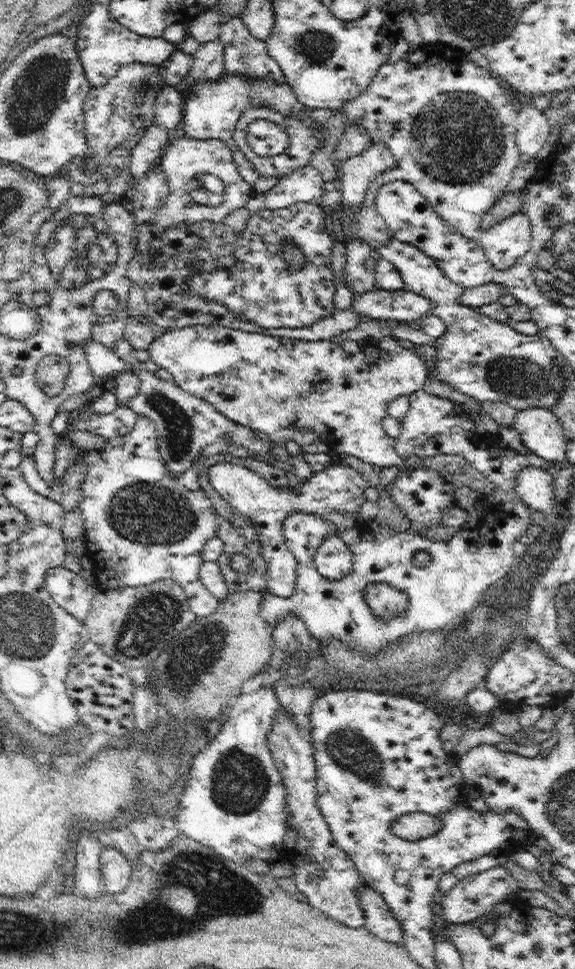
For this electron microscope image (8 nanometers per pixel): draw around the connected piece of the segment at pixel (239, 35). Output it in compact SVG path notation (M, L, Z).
M240 16L224 22L221 34L216 40L219 40L224 47L224 74L235 74L242 78L249 78L249 80L254 80L254 78L255 80L273 80L274 82L282 80L283 72L280 65L269 57L265 41L258 40L255 36L250 35Z

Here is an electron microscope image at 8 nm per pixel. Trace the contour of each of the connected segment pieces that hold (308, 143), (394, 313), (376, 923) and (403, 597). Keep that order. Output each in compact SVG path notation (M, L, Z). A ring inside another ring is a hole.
M252 104L248 108L245 108L244 112L238 117L235 129L233 130L233 141L237 144L239 150L245 154L245 157L249 160L249 164L259 174L259 178L272 178L272 176L283 177L300 167L308 165L312 154L322 144L324 136L326 136L326 131L324 131L323 125L312 127L312 125L308 125L308 121L304 117L300 117L300 115L284 115L284 113L280 113L266 104ZM256 119L274 121L276 124L282 126L284 131L288 132L289 146L282 154L264 157L256 155L250 149L250 146L246 142L246 127Z
M374 288L352 298L352 311L364 317L399 322L414 322L432 310L432 301L408 289Z
M360 885L357 899L360 909L364 911L364 927L378 939L402 946L404 944L402 925L392 915L392 910L383 896L368 885Z
M382 581L366 585L362 596L372 614L382 622L398 614L402 616L409 606L407 594Z

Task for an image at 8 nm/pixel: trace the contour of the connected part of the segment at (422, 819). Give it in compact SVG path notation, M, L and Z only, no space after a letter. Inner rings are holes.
M411 812L396 817L390 825L389 831L404 840L415 840L430 837L441 827L439 818L425 812Z

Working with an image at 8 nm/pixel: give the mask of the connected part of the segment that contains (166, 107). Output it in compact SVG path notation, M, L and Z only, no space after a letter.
M164 85L154 102L153 122L168 131L176 128L183 119L184 106L184 98L180 92L173 86Z

